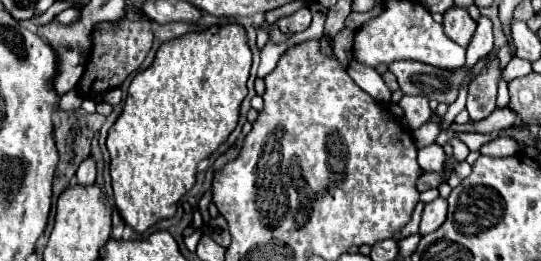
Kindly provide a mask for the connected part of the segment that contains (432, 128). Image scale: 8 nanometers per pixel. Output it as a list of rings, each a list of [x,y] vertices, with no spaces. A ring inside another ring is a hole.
[[[426,122],[422,128],[414,130],[414,140],[416,140],[416,146],[422,148],[422,146],[428,146],[436,140],[436,136],[440,134],[440,126],[436,122]]]

